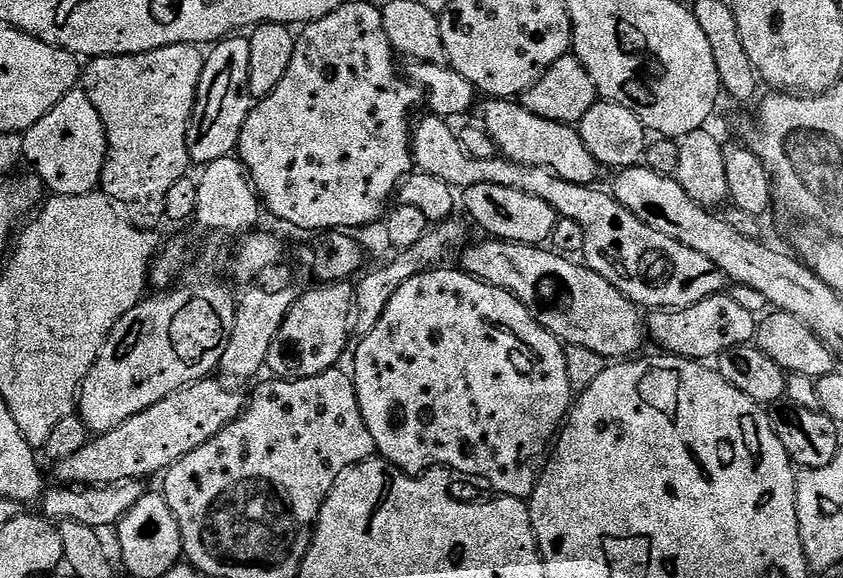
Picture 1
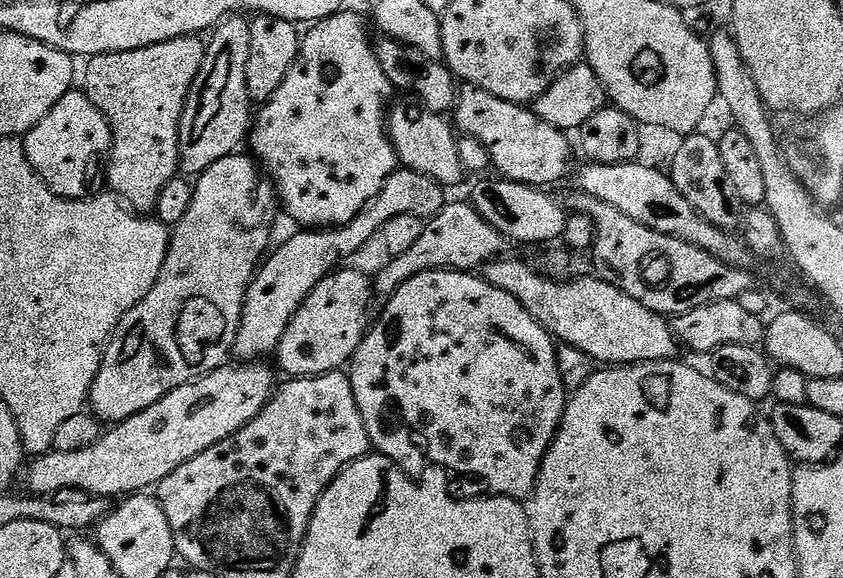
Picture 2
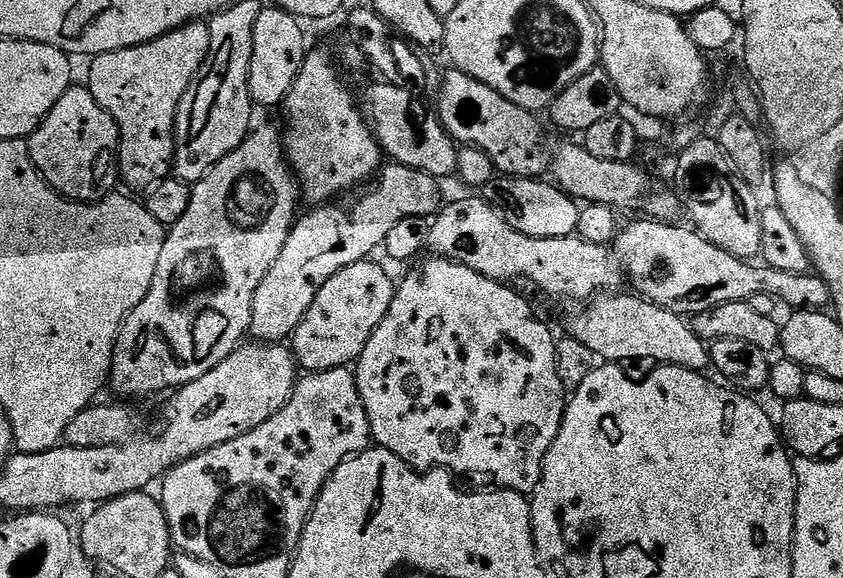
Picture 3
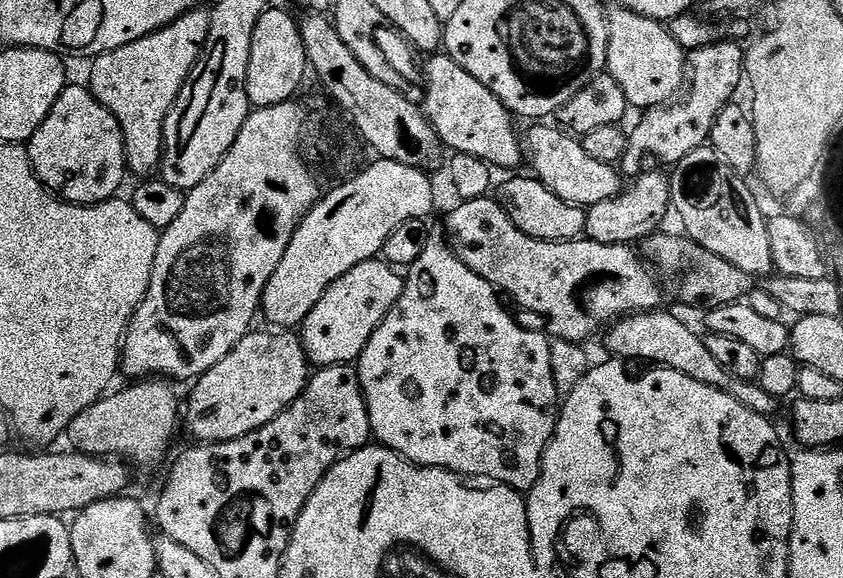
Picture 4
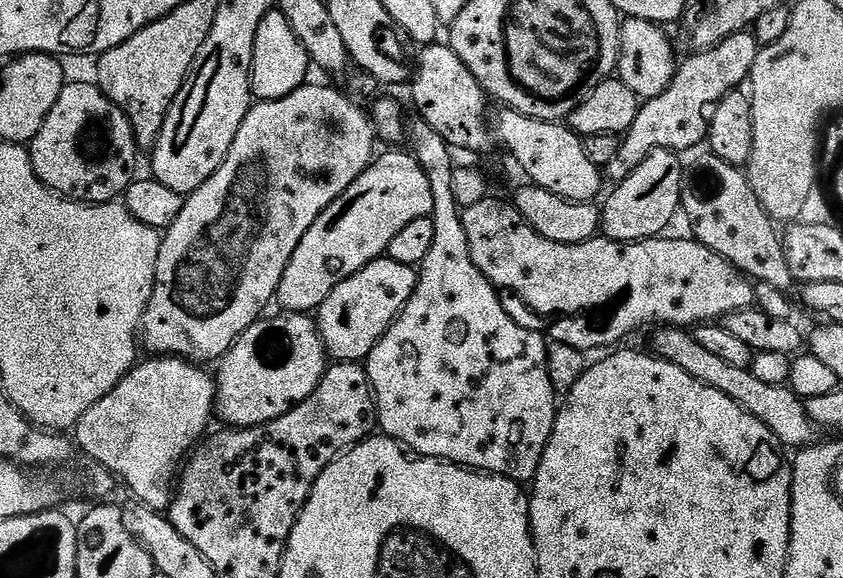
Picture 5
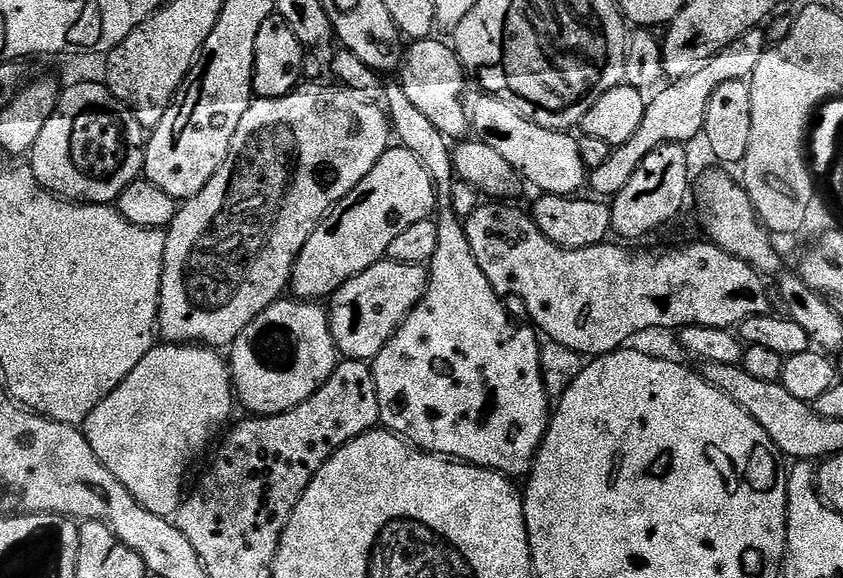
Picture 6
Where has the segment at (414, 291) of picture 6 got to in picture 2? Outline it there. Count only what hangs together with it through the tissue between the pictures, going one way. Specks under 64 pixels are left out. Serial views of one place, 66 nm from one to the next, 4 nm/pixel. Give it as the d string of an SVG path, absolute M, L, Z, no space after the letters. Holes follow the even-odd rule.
M343 268L333 271L321 284L314 286L298 314L294 314L290 326L286 326L286 334L282 334L282 342L278 342L274 353L274 360L280 363L279 371L284 371L285 377L339 372L359 350L370 327L368 311L374 301L374 284L366 273L356 268Z

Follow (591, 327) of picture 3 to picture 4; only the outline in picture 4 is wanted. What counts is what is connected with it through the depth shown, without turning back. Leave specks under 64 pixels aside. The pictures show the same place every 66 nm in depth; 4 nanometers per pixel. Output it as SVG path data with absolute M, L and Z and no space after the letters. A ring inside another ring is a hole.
M665 310L655 312L633 312L631 316L617 320L615 324L607 329L608 348L613 357L621 361L628 360L649 360L649 365L662 368L673 368L690 378L694 382L706 382L706 386L717 388L723 392L730 393L742 406L754 410L758 414L766 417L773 415L778 404L777 397L766 394L758 382L750 380L737 380L726 370L722 370L722 365L716 361L714 354L706 350L706 342L701 333L696 333L688 324L683 324L676 316L671 316Z

